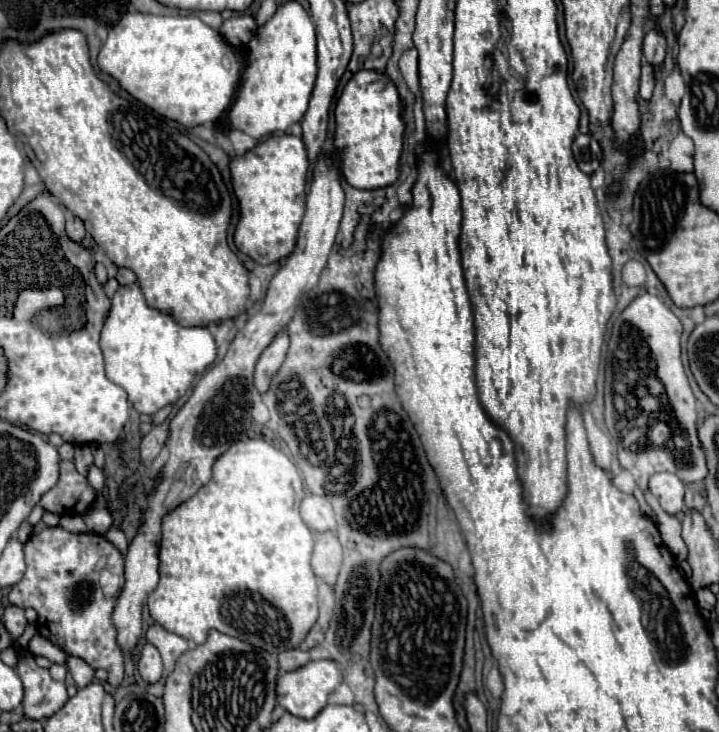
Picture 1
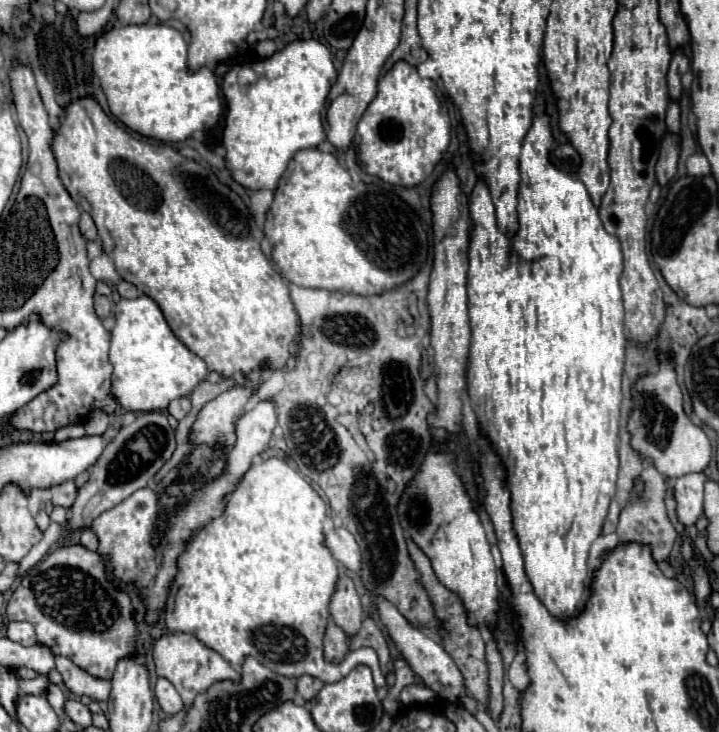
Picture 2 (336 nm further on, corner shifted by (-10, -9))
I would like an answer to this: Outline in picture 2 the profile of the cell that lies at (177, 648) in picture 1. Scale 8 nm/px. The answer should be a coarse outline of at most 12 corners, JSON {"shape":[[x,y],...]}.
{"shape":[[192,634],[162,636],[156,672],[186,708],[212,684],[240,682],[240,670]]}

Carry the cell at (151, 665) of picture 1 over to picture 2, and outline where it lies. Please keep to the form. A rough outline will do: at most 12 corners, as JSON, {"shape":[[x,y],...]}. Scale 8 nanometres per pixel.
{"shape":[[156,682],[156,700],[168,716],[184,708],[180,694],[166,682]]}

